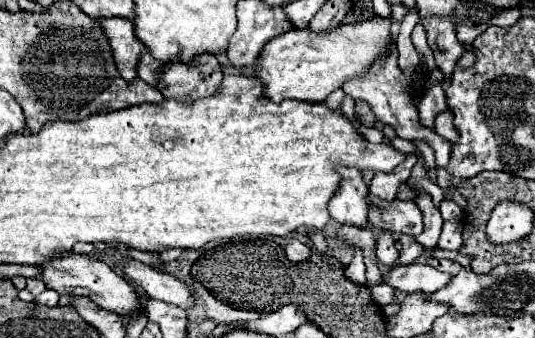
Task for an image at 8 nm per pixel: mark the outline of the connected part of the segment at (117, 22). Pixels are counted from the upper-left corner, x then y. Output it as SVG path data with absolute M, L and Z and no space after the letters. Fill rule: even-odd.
M120 17L98 19L98 23L102 25L102 29L108 35L120 75L126 81L134 81L138 77L136 65L138 65L142 53L146 51L146 47L138 41L138 37L134 37L134 23L128 19L120 19Z

